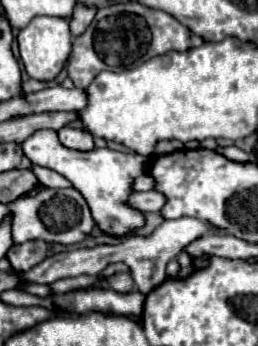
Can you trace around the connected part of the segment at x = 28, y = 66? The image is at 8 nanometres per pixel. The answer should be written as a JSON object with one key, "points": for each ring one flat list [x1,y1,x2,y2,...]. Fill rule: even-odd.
{"points":[[39,16,33,18,17,36,21,60,25,66,25,72,35,80,51,80,59,74,63,68,63,62,69,58,71,52,71,32,69,22,65,18,55,16]]}

